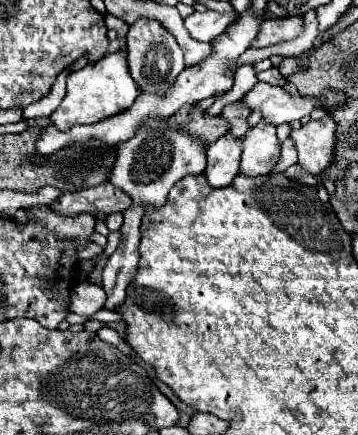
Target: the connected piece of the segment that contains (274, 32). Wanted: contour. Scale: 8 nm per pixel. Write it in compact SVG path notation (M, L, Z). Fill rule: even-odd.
M284 17L284 19L266 19L252 43L252 47L268 47L280 41L294 39L302 31L302 17Z

